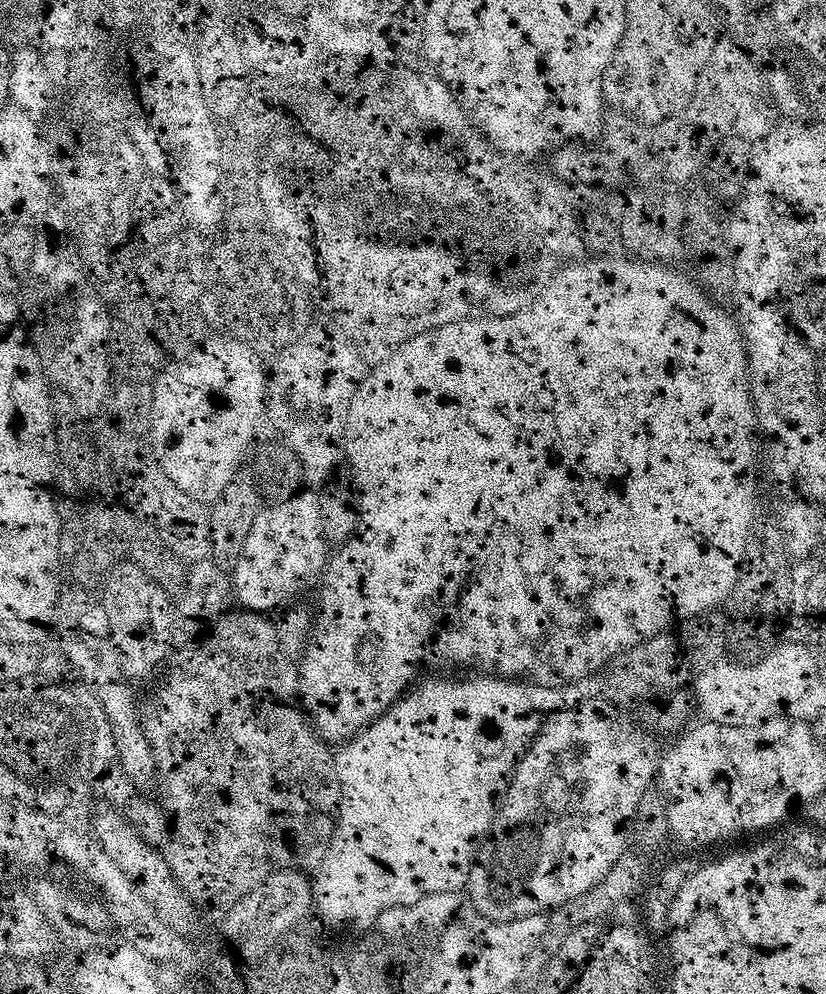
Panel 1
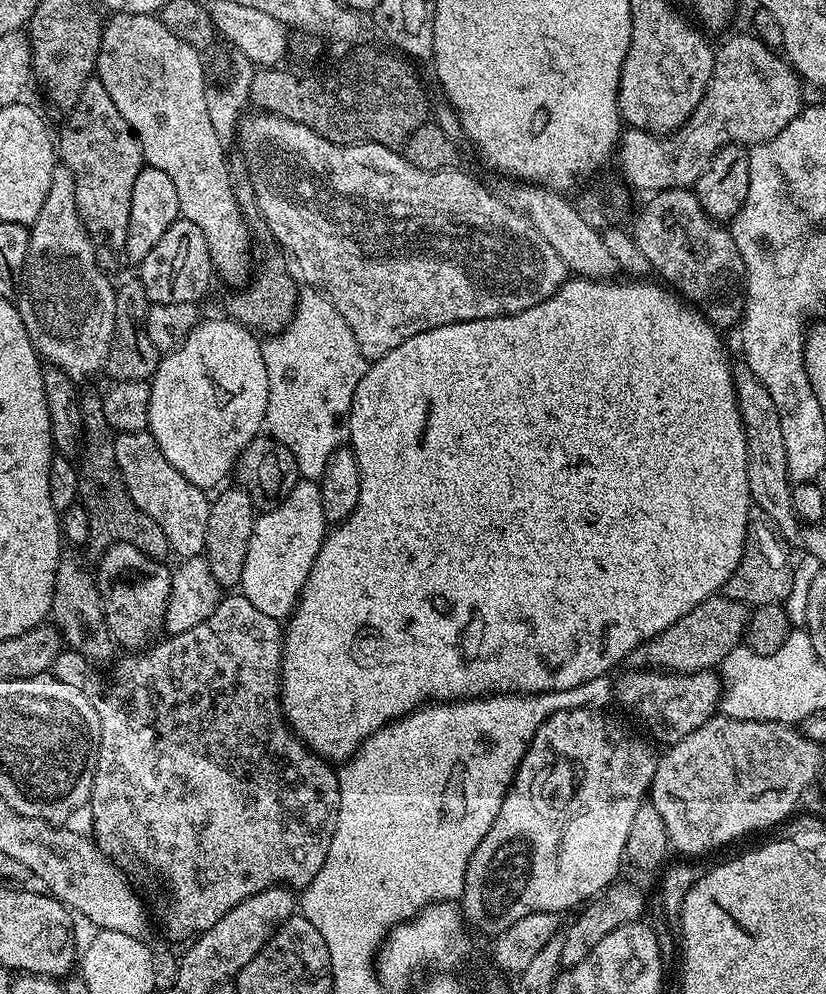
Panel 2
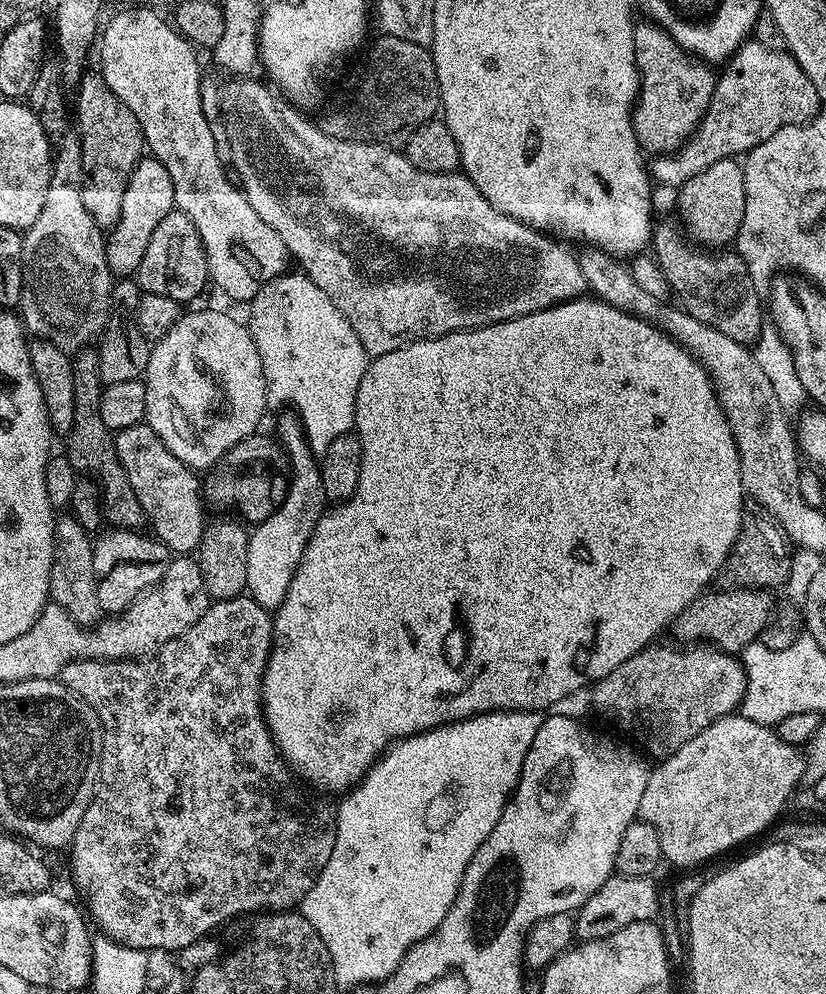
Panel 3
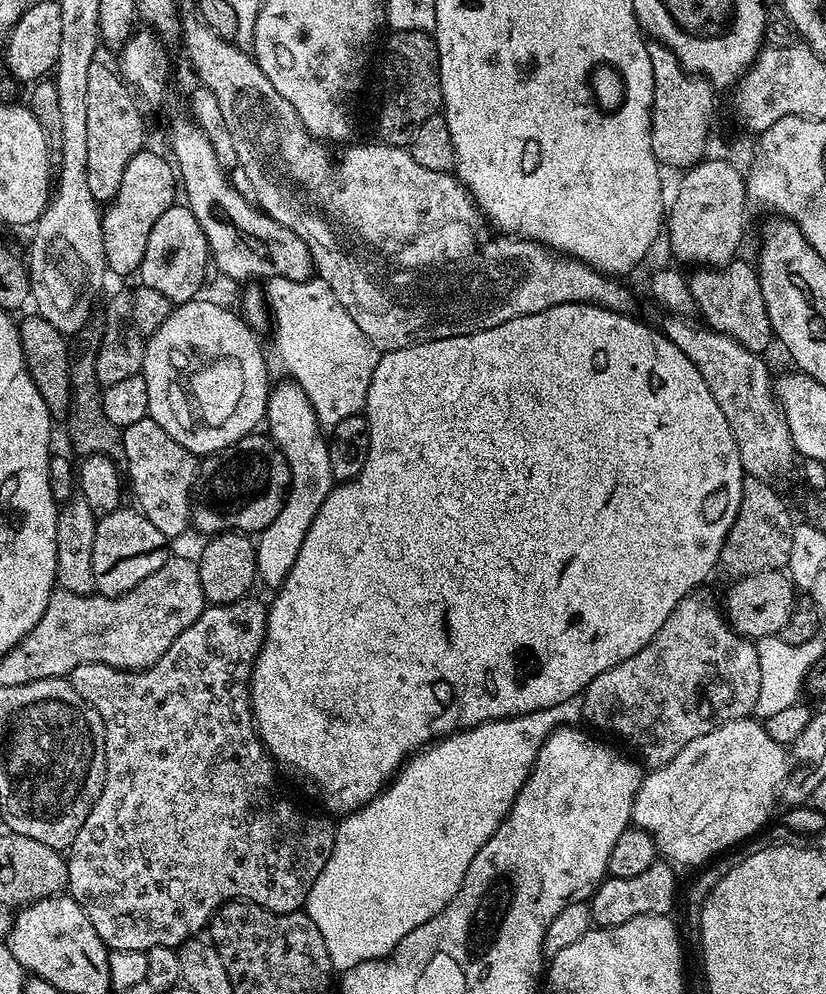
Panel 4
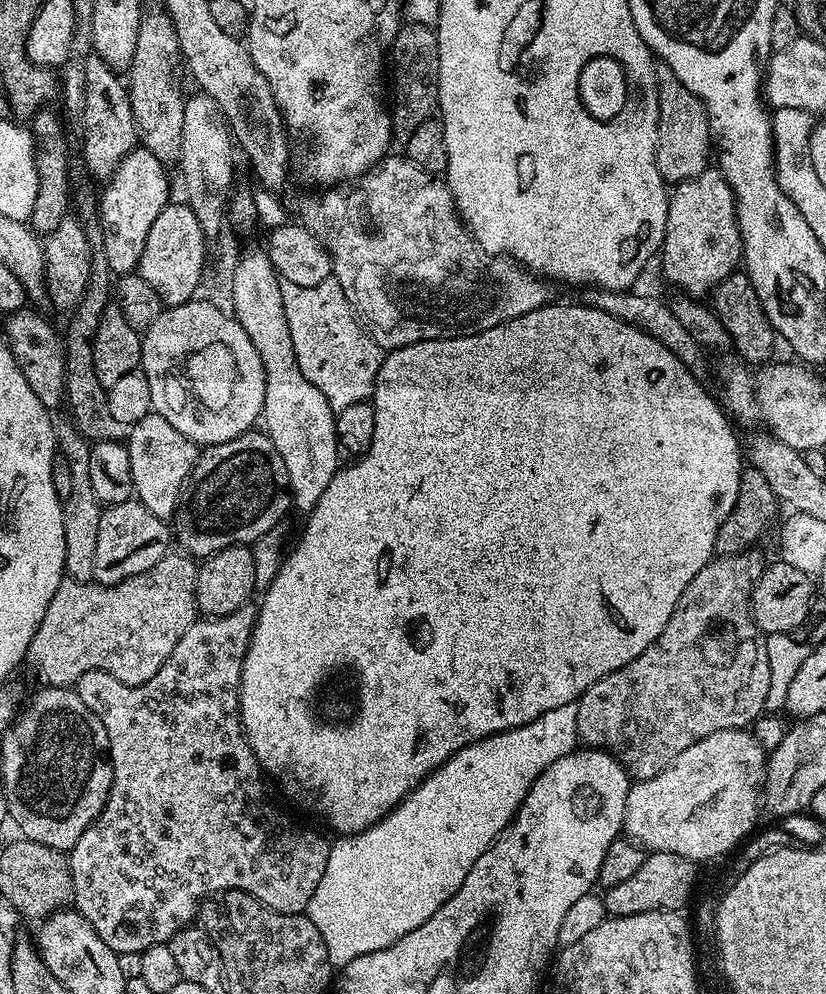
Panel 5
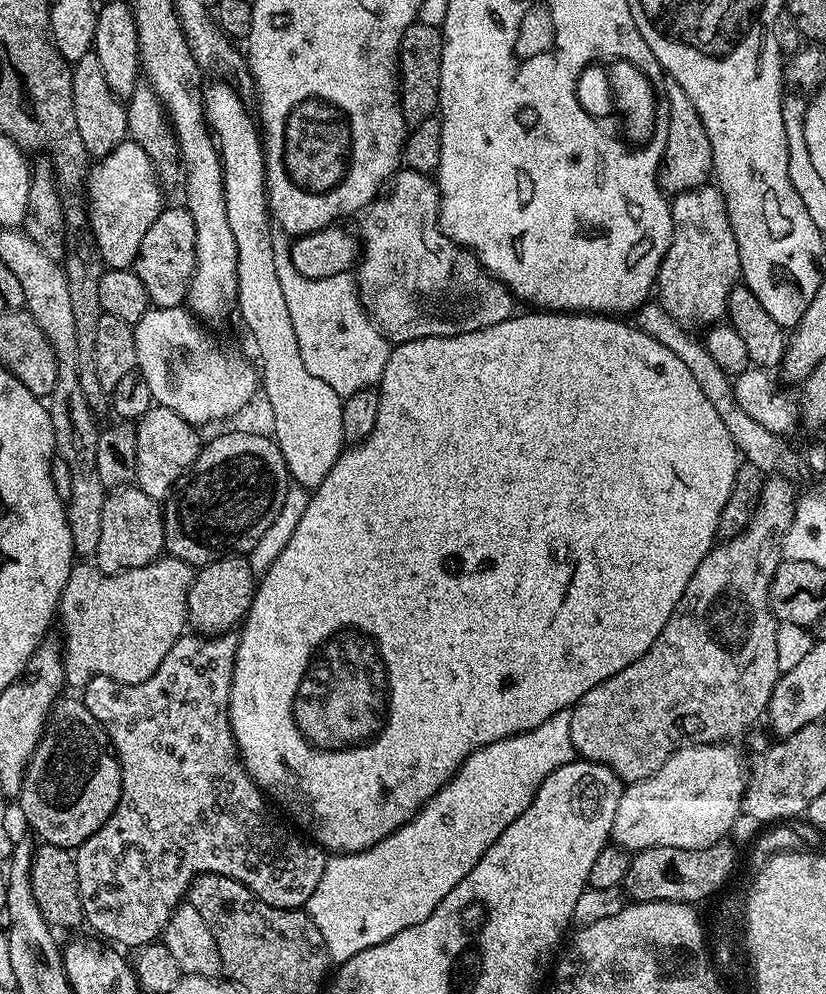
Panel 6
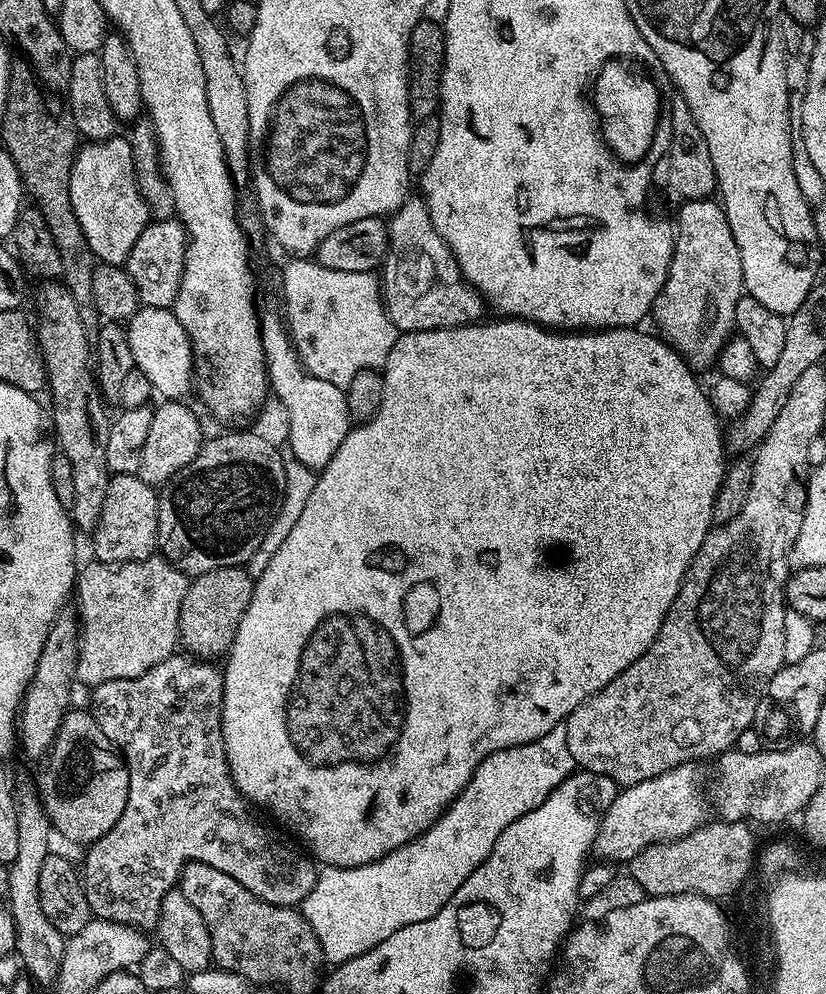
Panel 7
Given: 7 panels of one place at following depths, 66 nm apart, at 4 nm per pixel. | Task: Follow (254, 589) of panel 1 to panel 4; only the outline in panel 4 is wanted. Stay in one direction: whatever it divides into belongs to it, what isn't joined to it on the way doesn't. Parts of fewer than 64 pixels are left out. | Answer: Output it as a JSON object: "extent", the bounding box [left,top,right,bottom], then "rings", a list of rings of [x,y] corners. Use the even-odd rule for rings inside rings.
{"extent":[255,383,334,590],"rings":[[[283,383],[268,393],[266,432],[286,458],[290,483],[278,518],[274,518],[255,541],[256,574],[259,583],[264,583],[269,590],[279,588],[286,574],[290,574],[290,566],[294,566],[294,558],[298,558],[298,550],[302,550],[310,522],[314,522],[318,510],[322,510],[322,502],[326,502],[334,487],[326,432],[314,414],[314,406],[310,406],[310,398],[306,398],[299,386]]]}

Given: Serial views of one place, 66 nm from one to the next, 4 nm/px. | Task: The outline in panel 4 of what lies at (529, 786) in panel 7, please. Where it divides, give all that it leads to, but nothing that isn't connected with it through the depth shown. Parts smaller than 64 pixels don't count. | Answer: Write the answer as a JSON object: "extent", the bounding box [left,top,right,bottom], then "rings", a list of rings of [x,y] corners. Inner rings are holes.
{"extent":[306,696,584,973],"rings":[[[580,696],[570,698],[566,702],[558,702],[558,706],[550,706],[546,710],[534,710],[534,714],[515,716],[509,720],[491,720],[485,724],[479,724],[473,728],[465,728],[463,732],[453,732],[451,736],[443,737],[439,742],[433,742],[427,748],[415,753],[405,763],[404,767],[392,777],[391,784],[380,792],[368,804],[363,804],[357,812],[349,812],[336,824],[336,837],[334,838],[334,850],[314,886],[310,886],[306,911],[308,916],[322,930],[322,938],[326,942],[326,954],[330,954],[330,962],[337,973],[349,972],[354,966],[358,966],[367,960],[383,960],[385,956],[391,956],[392,951],[422,922],[434,918],[445,908],[458,894],[462,882],[466,878],[466,870],[470,870],[470,862],[474,862],[474,854],[490,842],[494,830],[508,817],[508,812],[514,806],[514,798],[522,790],[526,778],[531,774],[534,762],[538,758],[538,750],[546,742],[546,738],[555,728],[563,728],[579,721],[584,714],[584,702]]]}

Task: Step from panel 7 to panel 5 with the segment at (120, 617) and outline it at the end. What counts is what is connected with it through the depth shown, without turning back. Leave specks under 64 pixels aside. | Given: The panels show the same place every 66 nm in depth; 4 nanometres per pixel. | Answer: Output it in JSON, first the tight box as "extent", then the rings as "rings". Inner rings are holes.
{"extent":[27,554,198,689],"rings":[[[169,554],[158,562],[158,566],[150,566],[142,574],[134,574],[134,578],[126,578],[126,582],[117,584],[98,584],[83,580],[65,578],[58,590],[54,590],[54,598],[50,598],[50,606],[46,606],[46,614],[34,634],[28,647],[27,667],[32,667],[36,676],[44,679],[45,685],[67,689],[82,678],[90,670],[102,670],[106,674],[114,674],[120,684],[141,684],[150,682],[158,670],[174,654],[174,646],[178,646],[178,638],[186,634],[186,630],[198,619],[196,606],[196,569],[197,561],[187,554]]]}

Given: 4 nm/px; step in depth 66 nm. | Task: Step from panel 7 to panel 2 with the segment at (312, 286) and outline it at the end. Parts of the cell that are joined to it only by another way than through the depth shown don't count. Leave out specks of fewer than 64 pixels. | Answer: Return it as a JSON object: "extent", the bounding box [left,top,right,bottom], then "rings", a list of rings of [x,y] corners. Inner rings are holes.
{"extent":[260,291,366,481],"rings":[[[304,291],[297,295],[296,312],[292,315],[292,321],[284,327],[283,332],[269,335],[260,345],[268,379],[264,422],[272,439],[285,444],[290,454],[294,454],[296,469],[300,471],[301,477],[319,481],[322,470],[326,470],[326,462],[330,462],[330,454],[334,454],[334,450],[338,450],[348,440],[350,406],[354,390],[358,390],[358,382],[362,382],[366,361],[358,350],[358,342],[350,326],[346,326],[342,314],[338,314],[338,310],[324,297],[324,293]]]}

